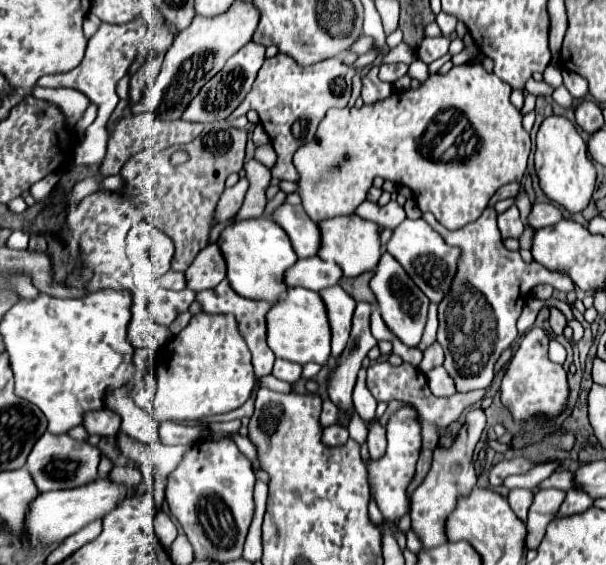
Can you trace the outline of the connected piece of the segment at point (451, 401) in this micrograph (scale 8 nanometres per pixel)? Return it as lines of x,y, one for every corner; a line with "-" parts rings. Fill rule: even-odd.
387,360
383,362
375,362
379,366
369,366
367,368
367,388
369,392
375,396
377,402
391,402
391,400
401,400
401,402
409,402
417,408
419,412
419,422
421,422
421,436
422,436
422,448
420,452
419,459
416,464
416,472
413,478
413,481
407,488
407,494
409,498
411,497
412,492
421,484
432,462
433,450
437,444
439,444
439,430
449,426
451,422
455,422
461,412
467,408
467,404
471,406
473,402
481,400
485,396
487,390
481,390
481,392
467,392
467,394
453,394
453,396
447,396
447,398
437,398
431,394
429,386
427,386
427,378
425,374
403,362
401,366
391,366

